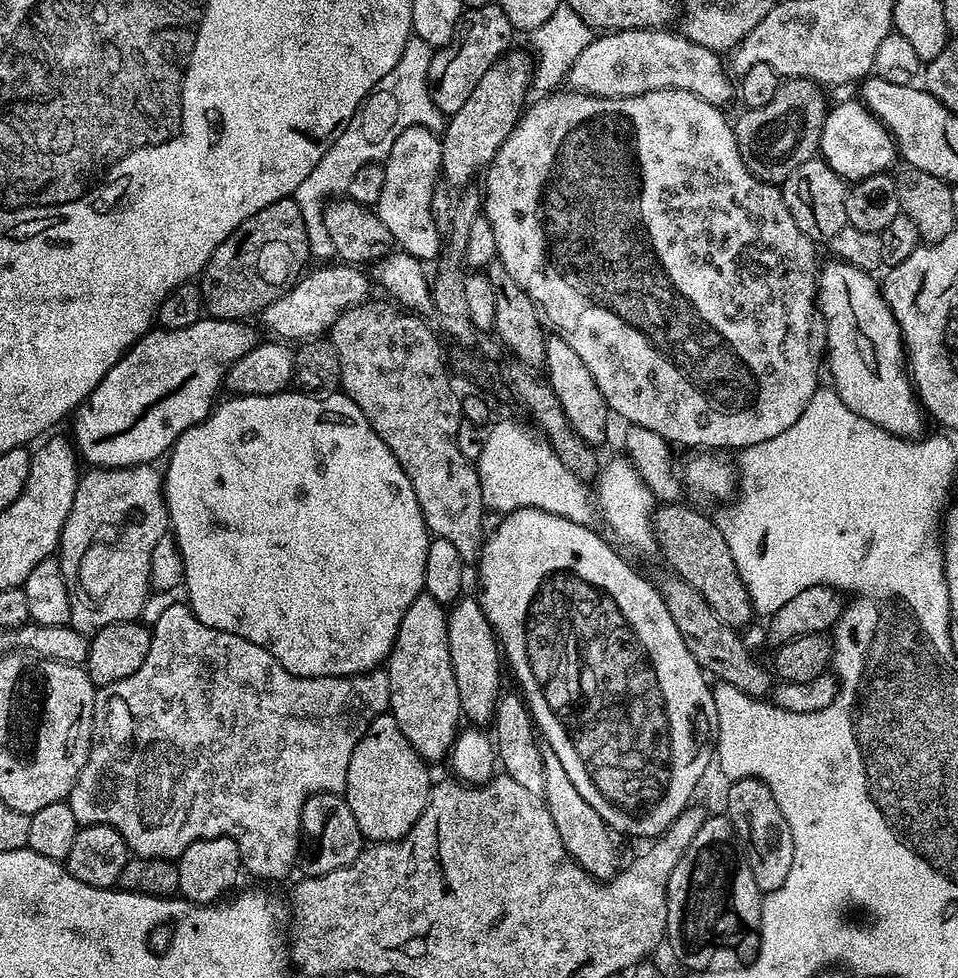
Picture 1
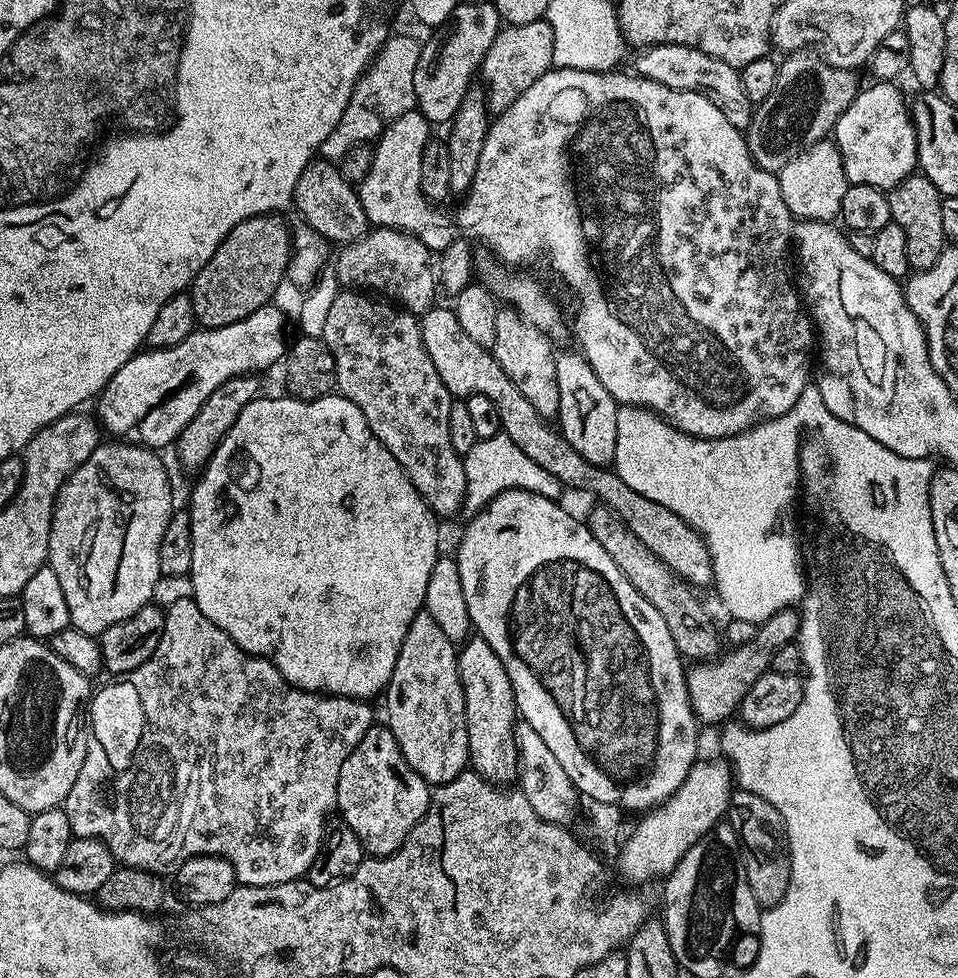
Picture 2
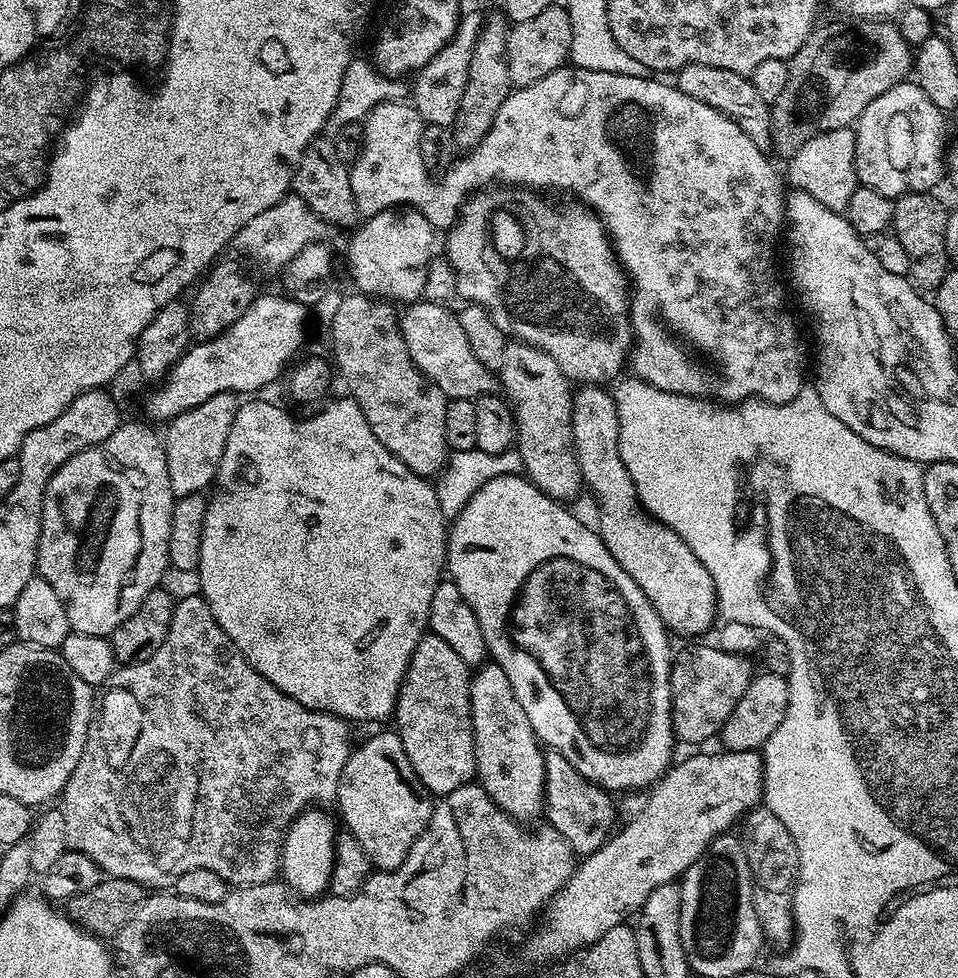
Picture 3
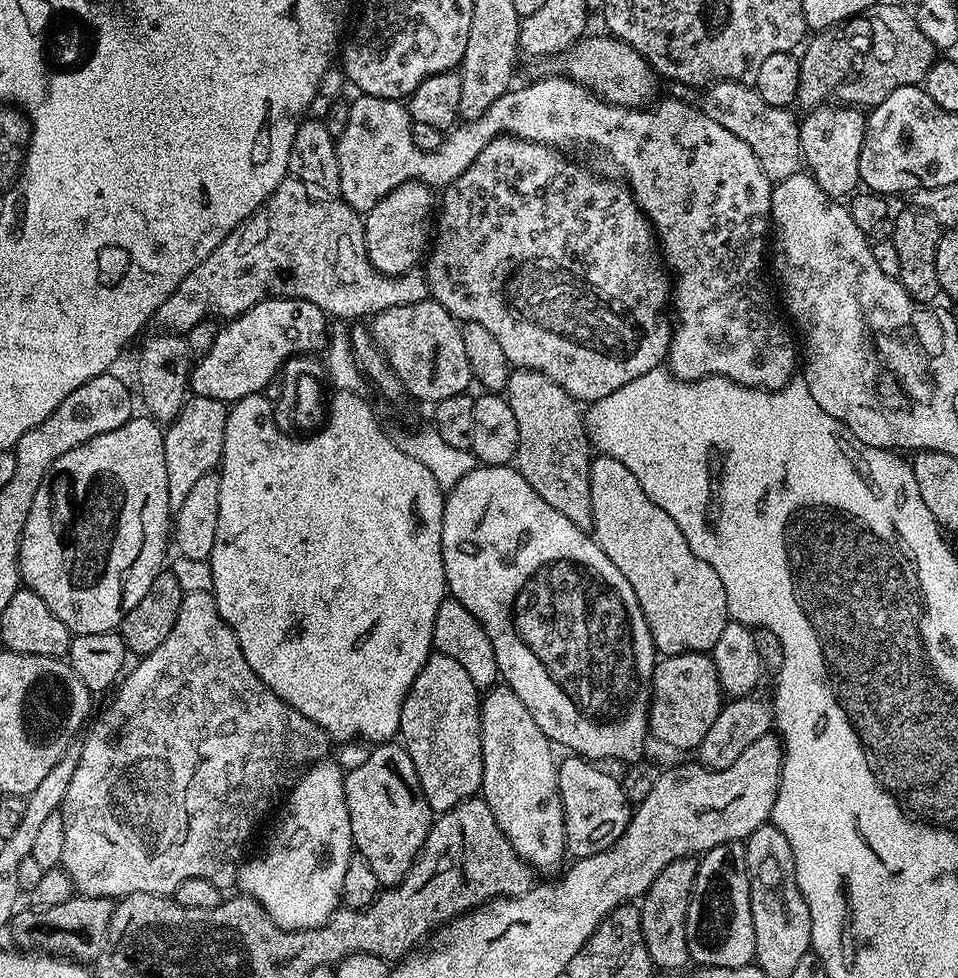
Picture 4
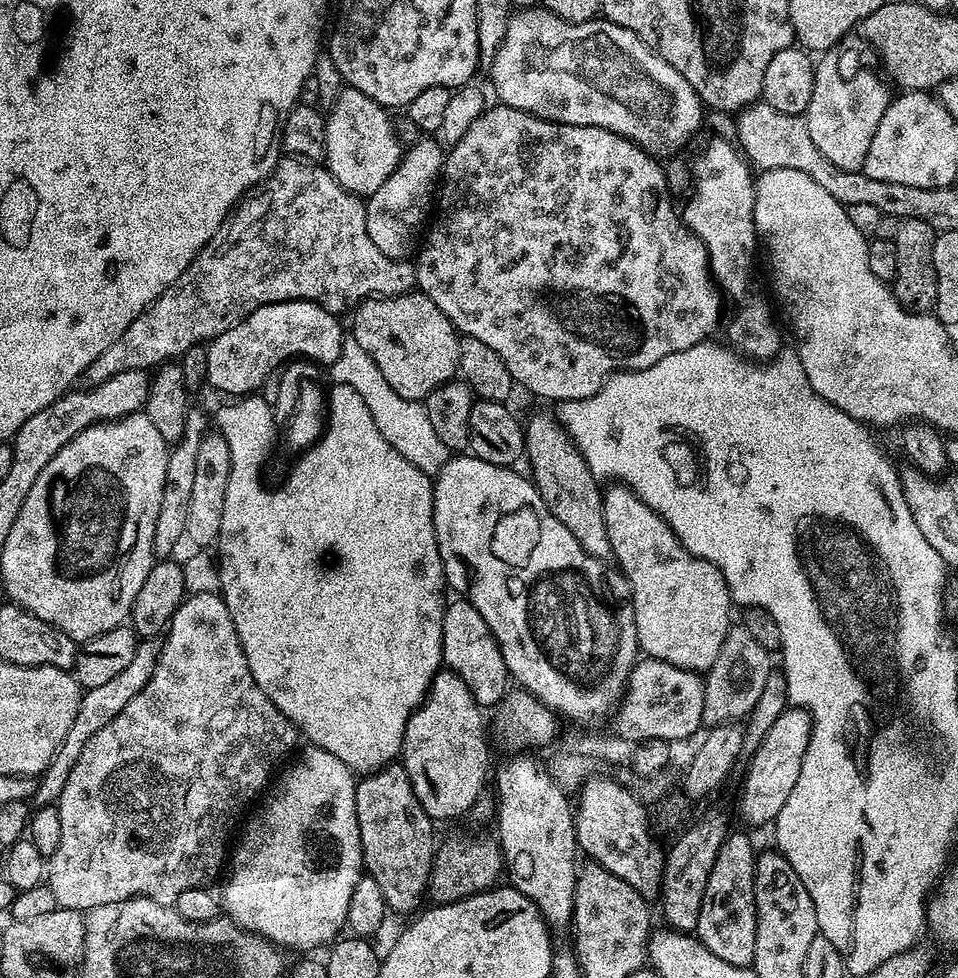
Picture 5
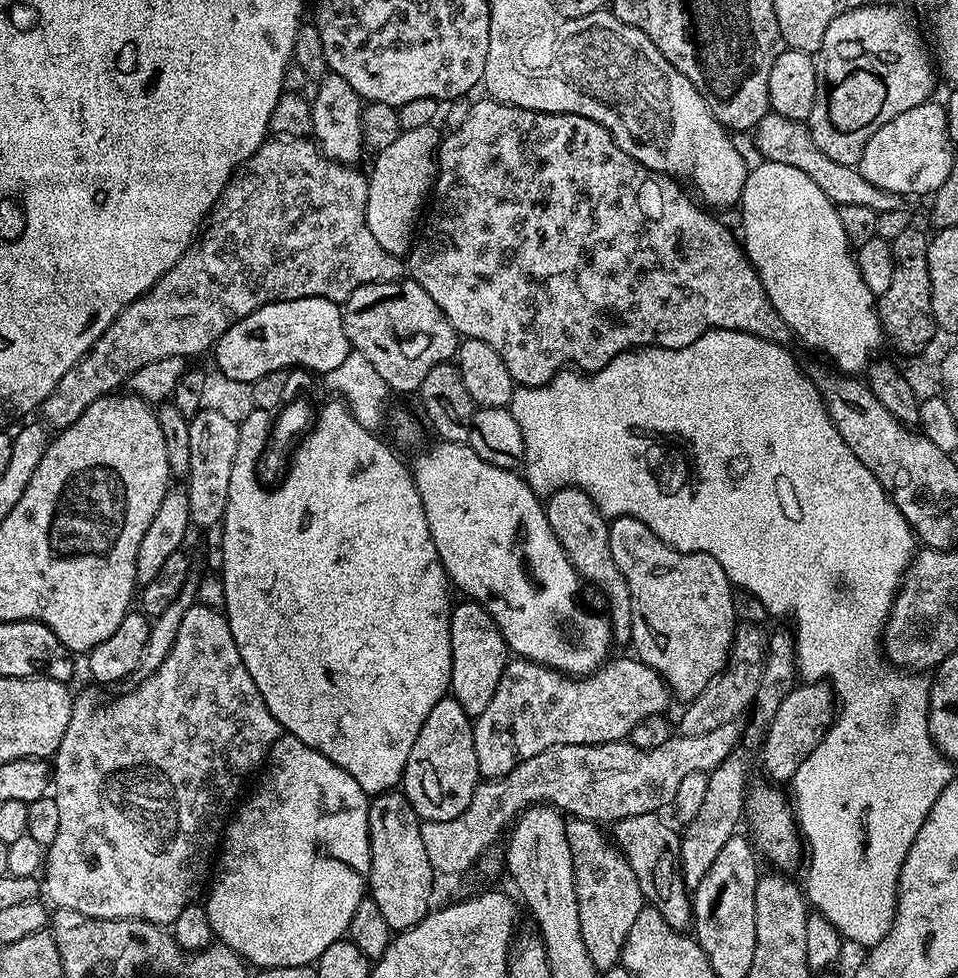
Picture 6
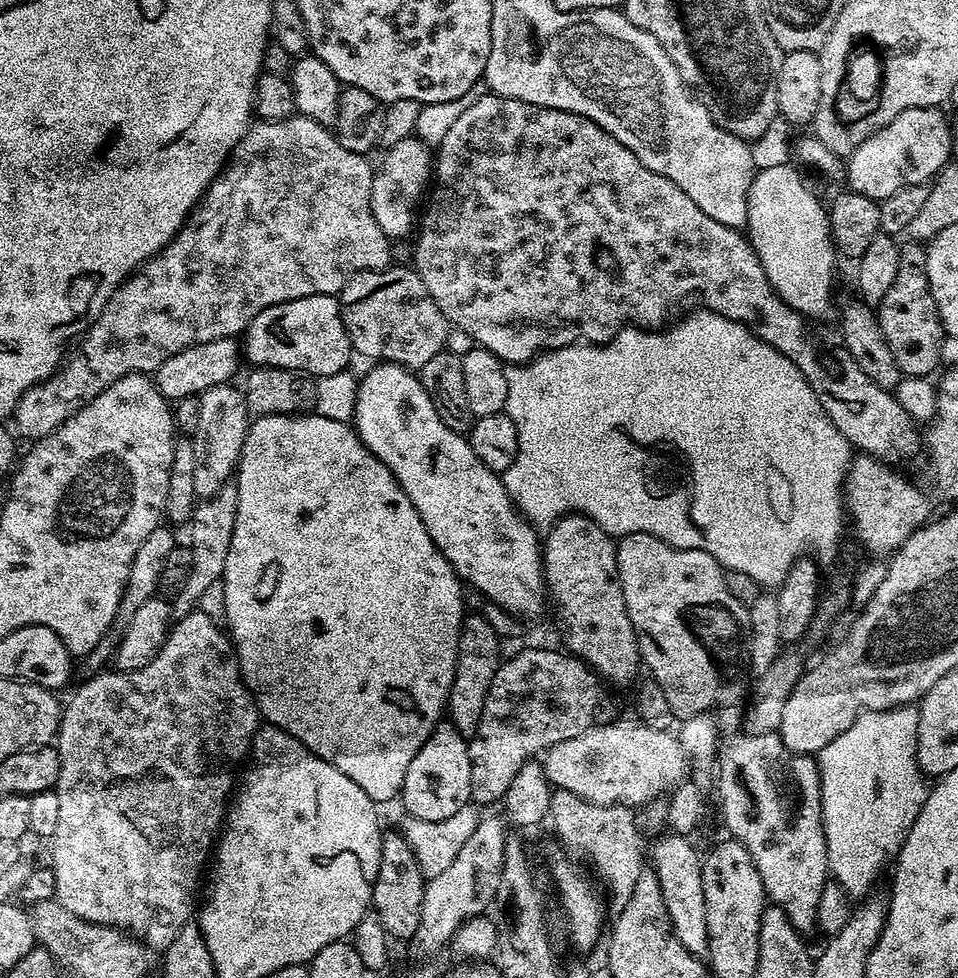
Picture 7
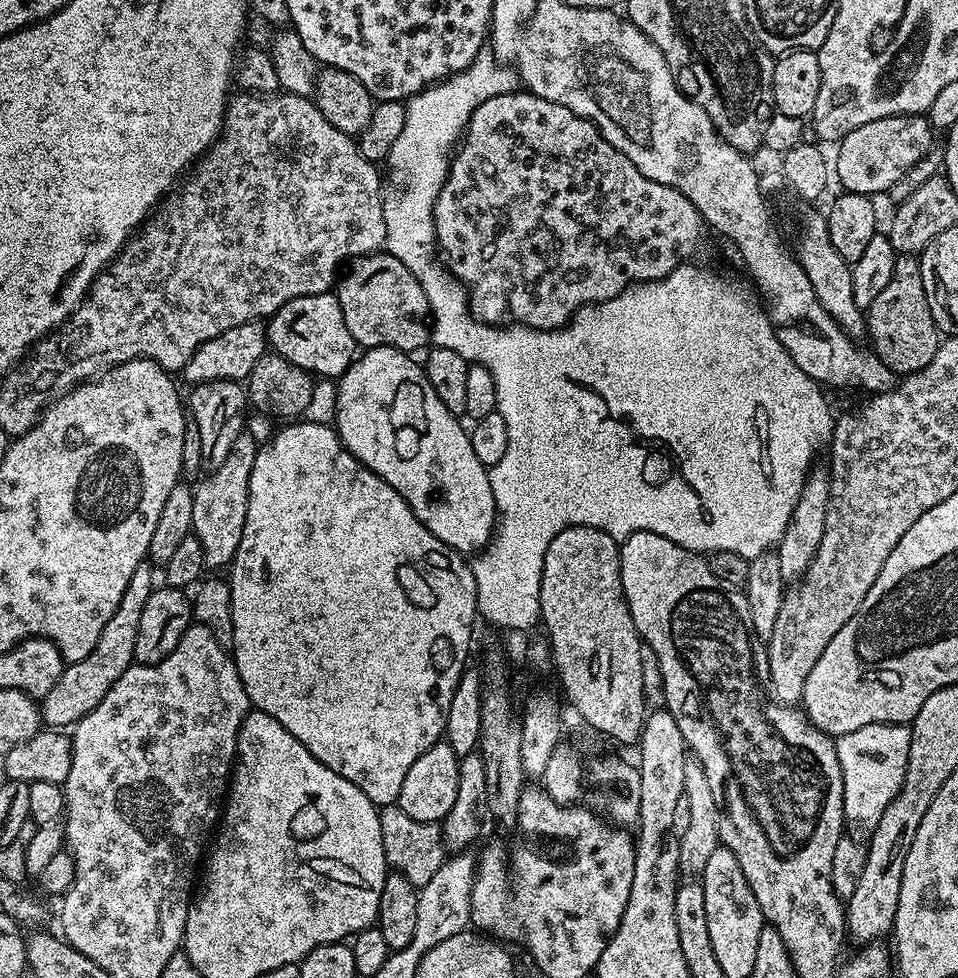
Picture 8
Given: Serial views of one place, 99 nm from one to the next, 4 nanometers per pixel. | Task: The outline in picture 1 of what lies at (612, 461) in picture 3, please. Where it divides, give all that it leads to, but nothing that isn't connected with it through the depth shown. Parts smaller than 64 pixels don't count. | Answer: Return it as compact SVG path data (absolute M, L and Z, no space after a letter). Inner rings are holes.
M552 334L545 339L546 354L544 355L543 371L546 373L546 381L558 396L569 419L570 426L577 432L578 437L591 446L599 446L604 440L604 431L608 428L610 413L606 398L602 398L602 390L598 390L598 382L586 370L586 362L578 358L578 353L569 346L558 334Z

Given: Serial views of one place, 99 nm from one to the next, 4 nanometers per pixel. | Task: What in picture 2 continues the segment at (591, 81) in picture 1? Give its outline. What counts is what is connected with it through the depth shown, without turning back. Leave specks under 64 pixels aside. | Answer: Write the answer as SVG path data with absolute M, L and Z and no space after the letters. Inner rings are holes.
M659 44L653 48L645 48L637 51L635 75L643 76L646 80L653 80L667 88L673 88L679 92L697 92L702 94L726 118L735 128L747 129L752 121L754 106L750 98L746 98L746 90L742 90L742 78L734 66L714 58L697 48L690 46L678 46L677 44Z

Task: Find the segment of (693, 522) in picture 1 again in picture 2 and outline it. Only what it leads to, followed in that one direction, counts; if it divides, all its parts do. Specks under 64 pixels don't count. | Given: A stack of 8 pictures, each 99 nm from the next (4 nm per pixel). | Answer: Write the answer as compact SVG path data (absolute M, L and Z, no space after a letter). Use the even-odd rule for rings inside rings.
M433 306L419 317L419 321L420 337L426 346L426 354L430 354L430 362L434 362L434 367L438 369L438 375L442 377L446 390L450 390L453 397L467 398L474 394L486 394L486 398L490 398L490 402L494 402L498 406L498 418L503 435L508 436L510 442L514 442L514 446L518 446L518 450L522 450L522 454L526 454L526 458L538 462L538 466L542 466L542 470L547 470L551 476L558 478L558 482L565 489L577 488L580 492L589 492L590 495L597 496L600 499L597 501L603 507L614 510L614 514L618 514L622 518L622 522L626 522L626 526L630 526L632 533L649 550L654 550L654 554L658 554L658 558L662 558L662 562L666 562L666 566L670 566L670 570L678 573L687 584L700 589L706 587L707 584L709 587L713 583L710 550L700 533L695 532L685 520L678 518L678 514L674 514L674 510L666 510L666 506L638 494L638 490L630 490L630 486L626 486L626 482L622 482L619 471L608 466L588 464L586 458L582 458L582 454L578 454L578 450L574 450L574 446L570 446L570 442L566 442L566 438L561 436L553 425L552 428L548 425L551 423L546 417L538 414L538 410L534 410L532 403L526 398L522 398L522 390L518 390L518 386L514 386L514 382L510 382L506 370L502 370L502 366L498 366L491 351L478 346L478 342L474 342L466 335L466 330L462 330L462 326L458 326L458 318L451 307Z

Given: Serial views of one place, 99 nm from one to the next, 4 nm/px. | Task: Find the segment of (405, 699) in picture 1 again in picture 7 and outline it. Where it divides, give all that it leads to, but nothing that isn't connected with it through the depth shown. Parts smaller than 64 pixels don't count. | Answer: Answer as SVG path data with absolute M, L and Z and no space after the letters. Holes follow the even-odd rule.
M444 722L433 732L432 737L414 754L414 762L406 770L404 785L399 794L404 800L404 812L426 822L442 822L450 814L458 814L462 806L472 800L470 790L470 750L468 740L452 723Z

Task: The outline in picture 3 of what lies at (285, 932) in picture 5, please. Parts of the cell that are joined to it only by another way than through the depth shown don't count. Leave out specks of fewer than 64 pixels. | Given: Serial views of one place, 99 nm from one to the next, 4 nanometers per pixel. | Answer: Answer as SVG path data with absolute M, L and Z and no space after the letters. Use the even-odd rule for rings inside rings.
M313 806L301 812L292 821L288 833L284 836L284 845L280 851L279 875L283 883L300 898L316 898L329 891L328 883L334 866L338 824L335 819L332 821L326 813L319 811L324 810Z

